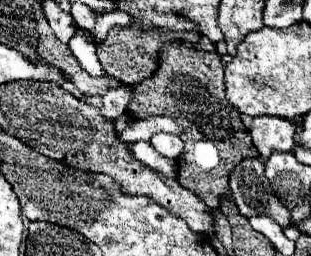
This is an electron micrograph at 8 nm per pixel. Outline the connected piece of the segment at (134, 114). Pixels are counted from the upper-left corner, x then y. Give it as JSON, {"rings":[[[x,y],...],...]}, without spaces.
{"rings":[[[201,37],[199,43],[183,41],[183,45],[165,45],[155,77],[133,85],[131,91],[133,97],[127,105],[127,113],[133,121],[165,115],[181,125],[179,137],[183,141],[183,153],[177,159],[177,181],[217,211],[221,199],[231,197],[229,175],[233,167],[247,157],[257,157],[257,149],[251,143],[247,127],[239,119],[239,111],[225,97],[223,63],[215,45],[205,37]]]}

